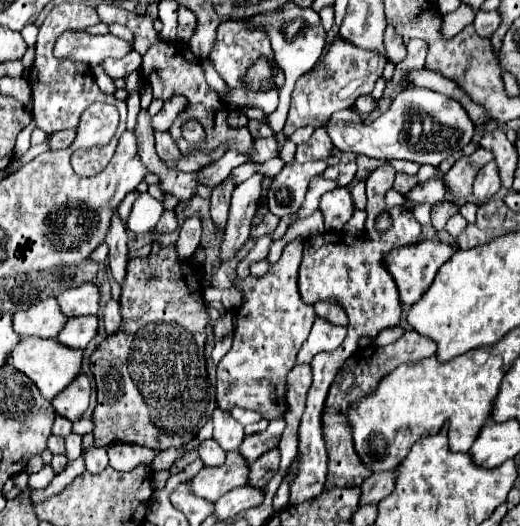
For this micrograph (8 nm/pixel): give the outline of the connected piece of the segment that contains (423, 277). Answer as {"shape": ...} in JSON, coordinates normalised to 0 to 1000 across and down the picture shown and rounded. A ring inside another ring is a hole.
{"shape":[[[812,454],[800,466],[785,466],[785,470],[762,473],[758,481],[742,485],[742,508],[765,542],[773,580],[788,584],[819,557],[819,549],[835,534],[842,511],[854,504],[854,496],[862,496],[869,489],[873,477],[877,477],[873,470],[865,470],[862,462],[850,462],[846,454]]]}

